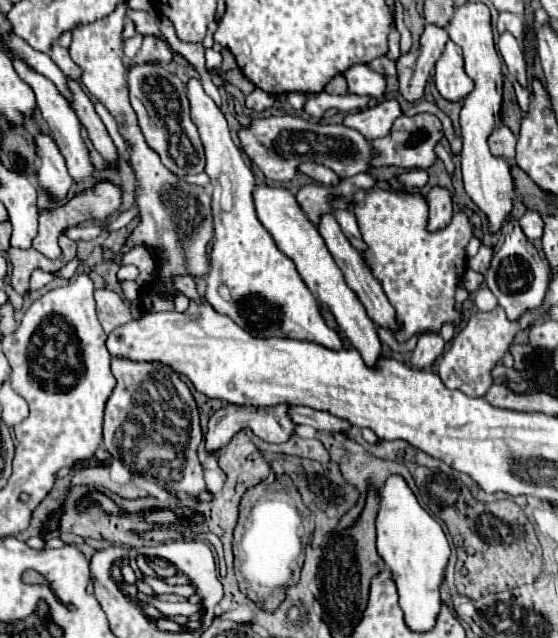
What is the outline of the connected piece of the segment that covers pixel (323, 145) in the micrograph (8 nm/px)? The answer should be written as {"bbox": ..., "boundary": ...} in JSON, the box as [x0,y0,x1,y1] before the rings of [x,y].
{"bbox":[238,115,374,183],"boundary":[[[270,115],[254,117],[248,125],[242,125],[238,131],[242,153],[264,173],[266,179],[286,183],[294,179],[298,167],[306,161],[320,163],[332,169],[340,179],[366,173],[372,169],[374,147],[362,133],[356,129],[344,127],[340,123],[314,123],[302,119],[300,115]]]}

